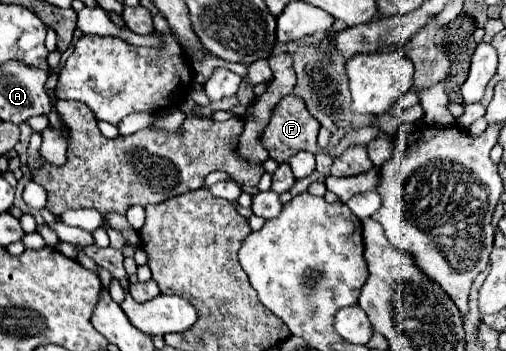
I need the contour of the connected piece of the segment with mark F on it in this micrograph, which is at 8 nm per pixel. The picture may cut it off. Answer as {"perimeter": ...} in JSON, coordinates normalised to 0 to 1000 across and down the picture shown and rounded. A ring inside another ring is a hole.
{"perimeter":[[[571,268],[543,302],[536,348],[520,382],[520,416],[547,462],[567,462],[591,427],[630,439],[630,365],[634,359],[619,342],[599,285]]]}

